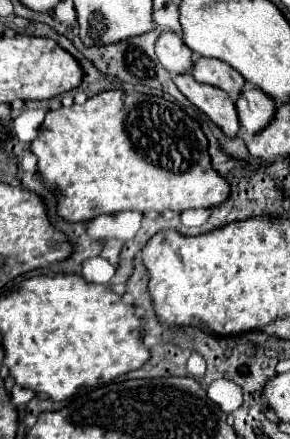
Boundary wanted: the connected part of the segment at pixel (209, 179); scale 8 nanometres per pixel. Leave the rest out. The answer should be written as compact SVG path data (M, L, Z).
M105 91L105 93L99 93L95 97L89 97L85 103L81 105L71 105L71 107L59 107L57 111L49 111L41 129L39 129L39 135L37 139L31 143L31 151L37 155L39 159L39 175L41 179L49 185L49 187L55 187L59 191L59 217L67 219L67 221L89 221L89 219L95 219L97 215L103 215L103 213L121 213L121 211L141 211L141 213L147 213L147 211L155 211L155 213L163 213L167 209L173 209L173 211L185 211L185 209L199 209L199 207L217 207L221 205L227 197L229 197L229 183L217 173L213 171L213 165L211 165L211 157L209 157L209 141L201 129L201 125L191 119L177 103L173 101L167 101L165 97L157 97L157 95L143 95L143 93L123 93L123 91Z

